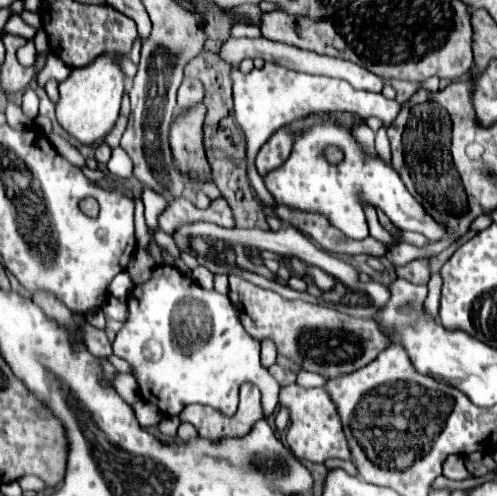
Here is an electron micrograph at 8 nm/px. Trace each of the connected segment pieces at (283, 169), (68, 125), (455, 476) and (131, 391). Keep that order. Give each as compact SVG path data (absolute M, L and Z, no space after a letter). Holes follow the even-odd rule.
M315 112L313 116L317 116L315 124L311 124L303 132L293 134L293 150L287 162L263 178L265 188L271 192L277 204L299 212L321 214L329 220L331 226L355 240L363 240L369 236L365 206L383 210L397 228L419 232L431 242L437 242L445 236L445 228L437 224L425 212L425 208L407 192L403 180L389 162L385 162L379 154L367 154L365 146L333 116L333 112ZM327 144L337 144L343 148L345 158L341 164L333 166L325 160L323 148Z
M105 52L89 66L71 70L71 76L59 84L61 100L57 104L57 120L71 136L85 144L107 136L119 116L119 106L125 94L125 72L119 58L121 54L117 52Z
M449 456L443 464L443 476L449 480L469 480L473 474L467 474L467 468L463 464L461 456Z
M119 374L111 380L114 383L118 394L129 405L133 405L141 398L138 384L135 378L130 374Z

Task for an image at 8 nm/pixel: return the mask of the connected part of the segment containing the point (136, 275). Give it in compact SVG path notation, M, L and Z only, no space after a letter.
M137 248L135 254L131 256L129 260L129 266L127 266L127 272L131 274L133 282L139 284L139 282L145 282L149 280L156 263L147 250L143 248Z

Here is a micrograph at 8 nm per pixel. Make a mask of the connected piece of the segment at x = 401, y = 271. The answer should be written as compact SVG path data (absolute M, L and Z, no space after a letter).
M413 260L403 268L395 268L399 278L405 278L415 284L425 284L429 280L429 264L427 260Z

